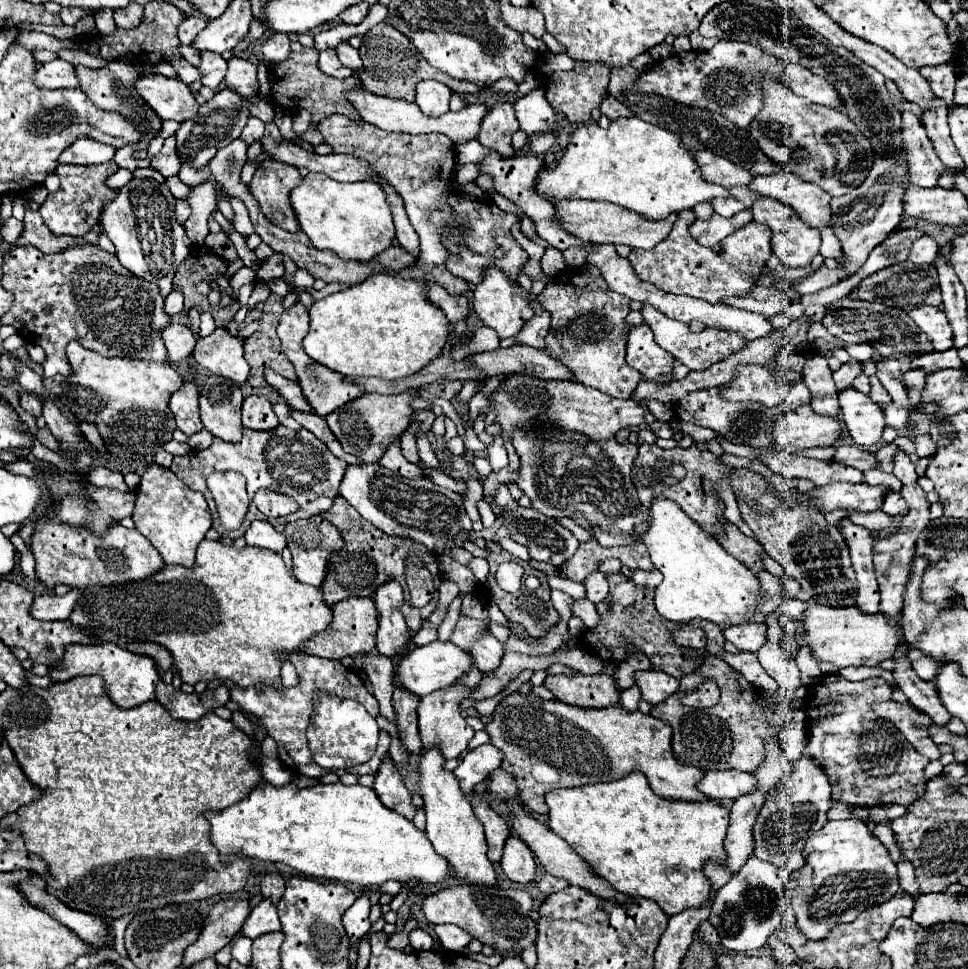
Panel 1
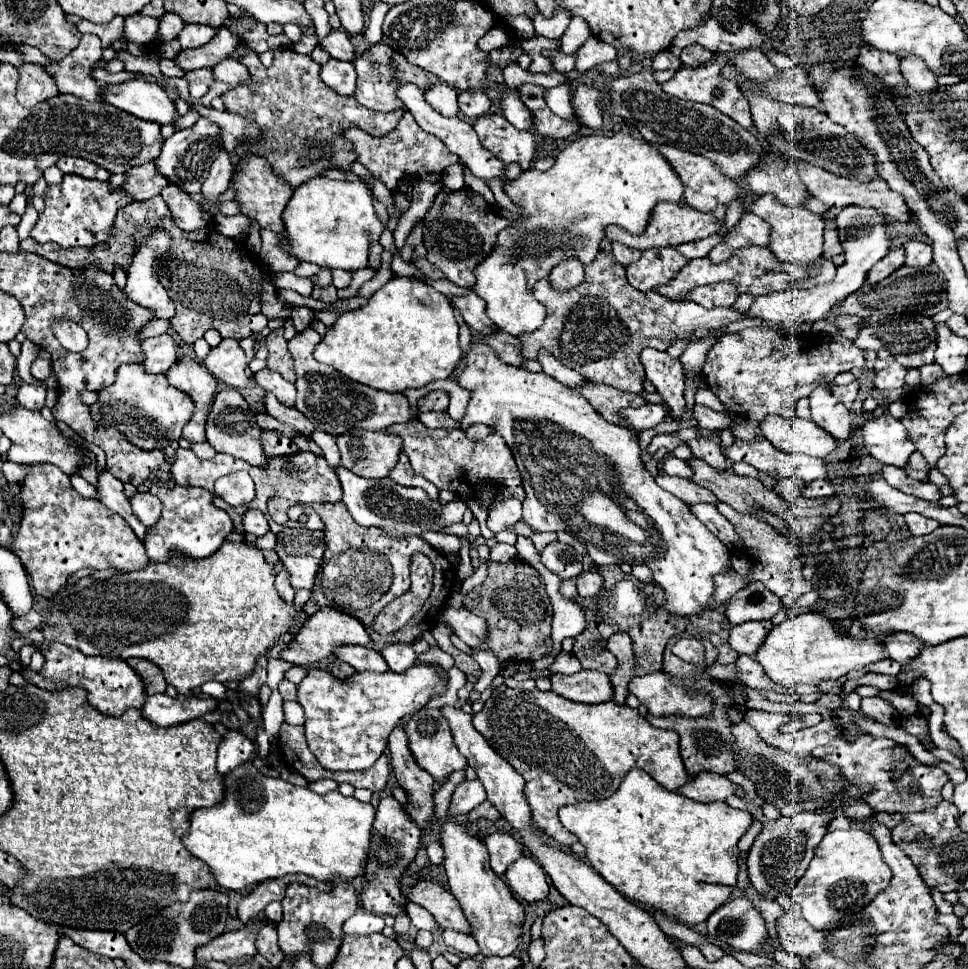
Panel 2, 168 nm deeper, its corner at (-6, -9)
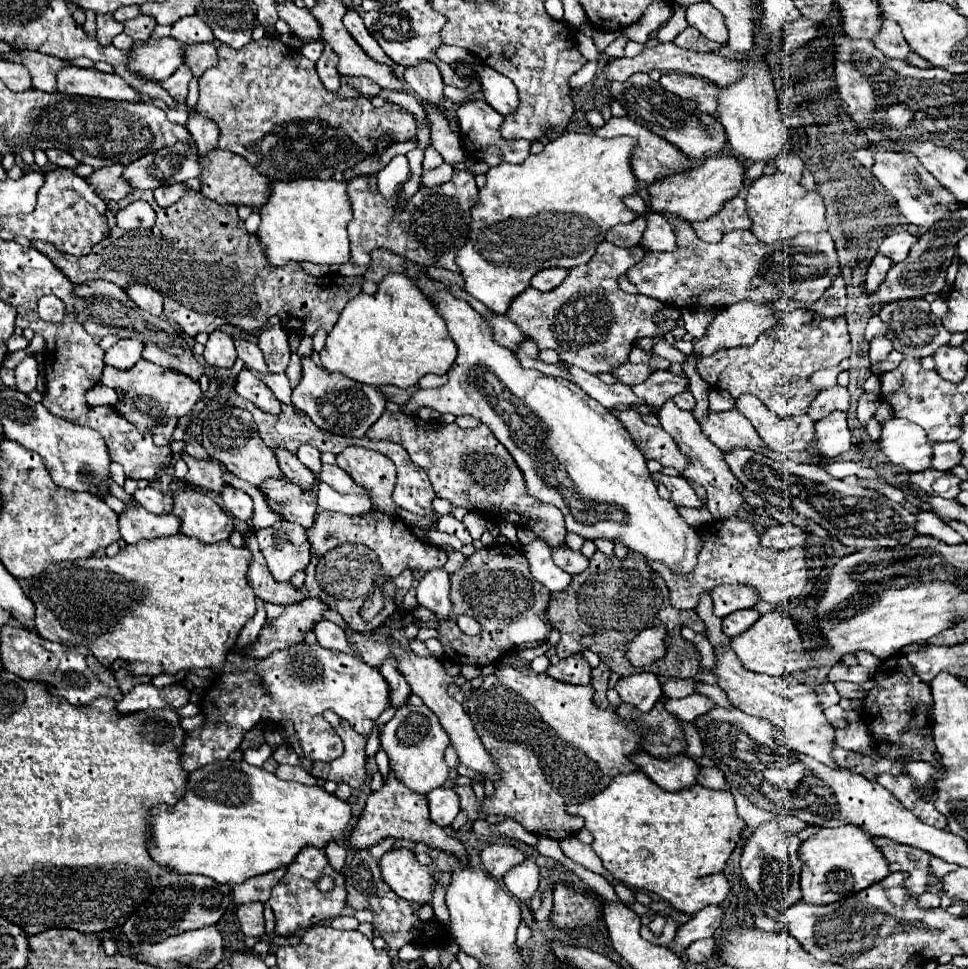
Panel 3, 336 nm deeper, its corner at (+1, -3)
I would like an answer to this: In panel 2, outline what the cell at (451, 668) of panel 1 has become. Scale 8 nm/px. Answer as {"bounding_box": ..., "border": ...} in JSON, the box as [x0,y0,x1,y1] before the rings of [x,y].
{"bounding_box":[298,662,446,770],"border":[[[416,662],[402,674],[396,672],[354,672],[350,678],[340,680],[324,668],[310,668],[308,674],[298,684],[298,702],[306,712],[306,740],[310,752],[326,770],[366,770],[370,768],[384,752],[386,742],[398,720],[412,714],[414,710],[424,708],[432,696],[438,696],[446,690],[446,674],[440,668],[432,668]]]}

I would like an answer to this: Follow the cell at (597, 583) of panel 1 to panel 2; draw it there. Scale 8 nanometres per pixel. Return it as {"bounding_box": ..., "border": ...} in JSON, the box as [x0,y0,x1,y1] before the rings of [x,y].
{"bounding_box":[576,572,602,598],"border":[[[580,572],[580,576],[576,578],[576,588],[580,596],[592,598],[602,588],[602,576],[598,572]]]}

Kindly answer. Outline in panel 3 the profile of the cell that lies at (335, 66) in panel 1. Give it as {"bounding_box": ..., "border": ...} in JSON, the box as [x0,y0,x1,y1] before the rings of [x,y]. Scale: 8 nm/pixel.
{"bounding_box":[317,44,341,92],"border":[[[325,44],[325,50],[317,60],[317,74],[329,92],[337,92],[341,88],[341,74],[337,70],[337,64],[339,64],[337,52],[329,48],[329,44]]]}

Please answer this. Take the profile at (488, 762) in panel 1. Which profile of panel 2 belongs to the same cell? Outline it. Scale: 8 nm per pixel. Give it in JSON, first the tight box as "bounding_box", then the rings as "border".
{"bounding_box":[448,780,486,816],"border":[[[464,780],[462,784],[456,786],[452,800],[450,800],[450,808],[448,808],[448,816],[460,816],[460,814],[468,814],[472,808],[476,808],[478,804],[482,804],[486,800],[486,792],[484,786],[478,780]]]}

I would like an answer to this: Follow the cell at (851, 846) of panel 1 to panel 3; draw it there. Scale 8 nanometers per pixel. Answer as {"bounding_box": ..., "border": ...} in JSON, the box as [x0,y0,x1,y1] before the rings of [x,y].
{"bounding_box":[799,824,889,906],"border":[[[855,824],[821,828],[815,836],[801,842],[799,858],[803,860],[801,902],[815,906],[833,904],[849,894],[865,890],[889,874],[889,864],[883,852],[873,844],[873,838]]]}

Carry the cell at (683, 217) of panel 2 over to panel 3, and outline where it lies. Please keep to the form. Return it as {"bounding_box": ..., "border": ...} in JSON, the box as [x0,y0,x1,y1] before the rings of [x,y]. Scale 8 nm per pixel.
{"bounding_box":[649,156,745,222],"border":[[[713,156],[707,158],[701,166],[693,168],[693,174],[681,182],[681,178],[663,178],[649,186],[649,210],[657,214],[671,214],[683,218],[685,222],[703,222],[721,212],[723,204],[735,198],[741,192],[745,168],[737,158],[731,156]]]}

